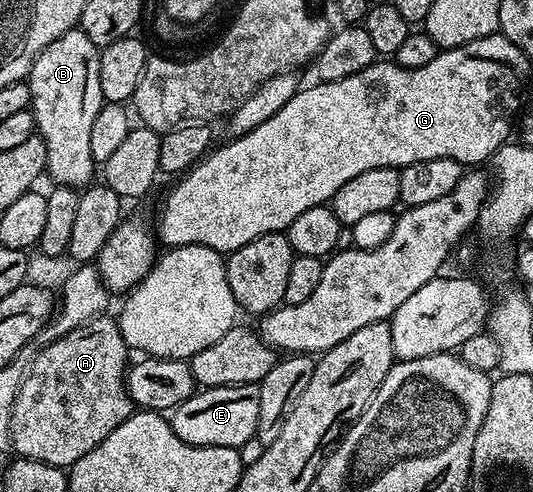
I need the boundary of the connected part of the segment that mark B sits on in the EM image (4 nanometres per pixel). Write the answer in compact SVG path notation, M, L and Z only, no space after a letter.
M74 27L66 34L54 38L50 46L38 53L26 77L26 83L30 86L30 111L36 119L36 131L46 142L47 175L52 175L56 179L55 183L65 188L80 190L93 179L91 176L94 161L90 154L90 130L94 127L94 117L98 115L98 110L106 103L102 94L102 82L98 82L99 61L100 49L94 42L90 42L90 38L86 38L86 34L80 31L79 27Z

